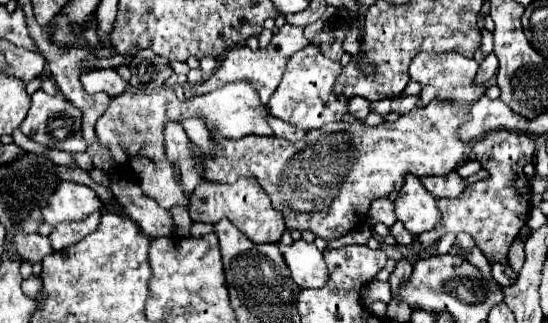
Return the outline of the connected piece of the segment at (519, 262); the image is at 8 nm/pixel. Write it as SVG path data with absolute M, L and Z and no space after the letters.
M526 231L526 235L522 239L516 239L510 247L510 253L508 253L508 261L510 265L514 267L514 271L520 271L522 265L524 265L524 241L530 237L532 231Z

